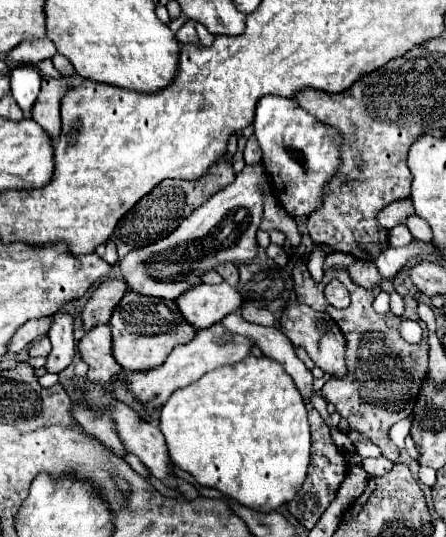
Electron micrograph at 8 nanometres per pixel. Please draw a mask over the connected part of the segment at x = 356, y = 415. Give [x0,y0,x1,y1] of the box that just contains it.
[293,263,429,461]

